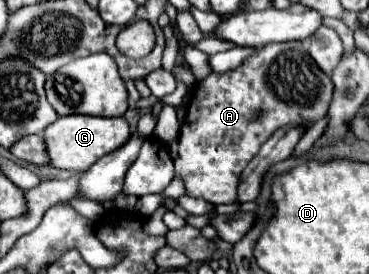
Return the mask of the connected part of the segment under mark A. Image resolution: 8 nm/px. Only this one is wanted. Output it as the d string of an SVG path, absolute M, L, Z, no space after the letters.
M297 40L269 44L265 48L259 48L257 54L253 54L253 58L247 58L247 62L243 62L243 66L235 70L223 74L209 74L205 80L197 82L191 94L191 102L187 106L185 124L179 130L179 156L175 158L175 172L185 180L187 196L203 198L213 206L237 202L241 172L255 158L261 144L267 142L267 138L283 126L313 126L327 114L331 100L331 78L307 54L303 42Z

